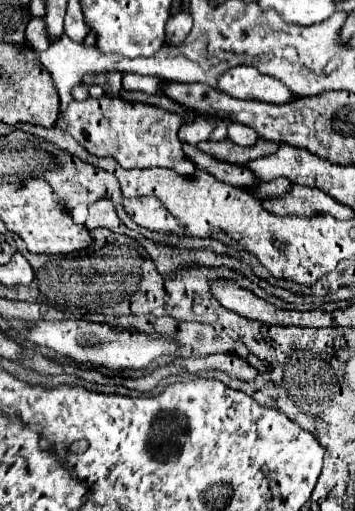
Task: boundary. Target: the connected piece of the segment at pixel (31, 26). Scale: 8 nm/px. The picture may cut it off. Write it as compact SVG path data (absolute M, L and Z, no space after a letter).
M31 19L27 23L25 41L35 53L41 53L49 47L49 37L45 37L45 21L43 19Z

